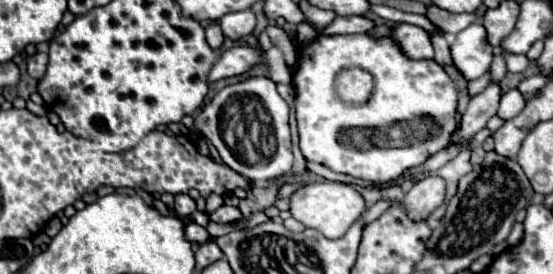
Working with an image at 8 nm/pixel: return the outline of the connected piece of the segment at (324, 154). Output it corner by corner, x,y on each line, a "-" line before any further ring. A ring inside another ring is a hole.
347,34
347,36
327,36
317,38
309,46
299,46
299,62
295,70
295,118
299,130
299,146
307,160
323,164
333,172
343,172
355,178
385,182
397,178
403,170
423,164
429,156
443,150
453,134
457,120
457,90
451,78
435,60
411,60
387,38
387,42
375,42
375,38
367,38
367,34
-
349,68
361,68
373,76
373,92
365,104
347,104
335,92
335,78
-
415,120
419,120
419,128
415,130
-
425,122
433,122
433,128

